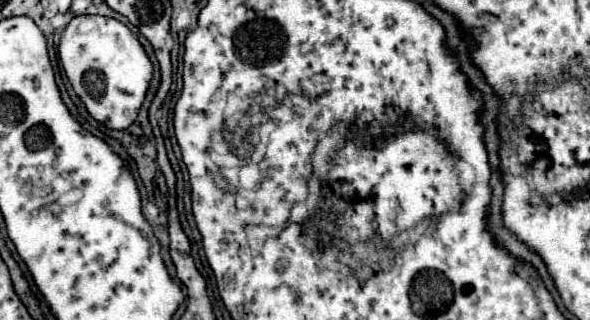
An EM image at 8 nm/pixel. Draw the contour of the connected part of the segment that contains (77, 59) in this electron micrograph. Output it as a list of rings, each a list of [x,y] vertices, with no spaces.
[[[76,16],[62,32],[58,54],[70,84],[94,120],[114,130],[124,130],[136,120],[154,64],[128,26],[106,16]]]

